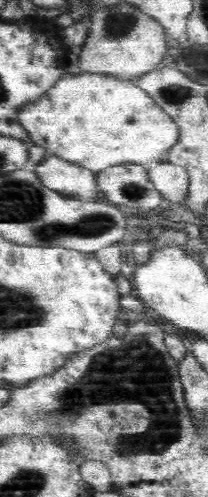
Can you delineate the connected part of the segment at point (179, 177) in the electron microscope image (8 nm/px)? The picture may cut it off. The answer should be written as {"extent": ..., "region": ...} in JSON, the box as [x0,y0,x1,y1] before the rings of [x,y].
{"extent":[149,161,190,204],"region":[[[163,161],[149,165],[149,175],[164,200],[176,204],[188,200],[190,175],[184,167]]]}

